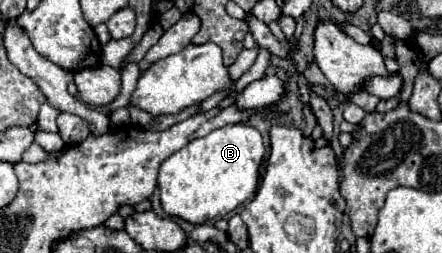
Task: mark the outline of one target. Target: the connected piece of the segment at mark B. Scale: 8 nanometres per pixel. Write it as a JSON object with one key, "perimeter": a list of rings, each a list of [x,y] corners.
{"perimeter":[[[246,123],[224,125],[206,137],[190,141],[160,165],[158,189],[162,209],[194,225],[224,217],[256,193],[264,151],[262,135]]]}

